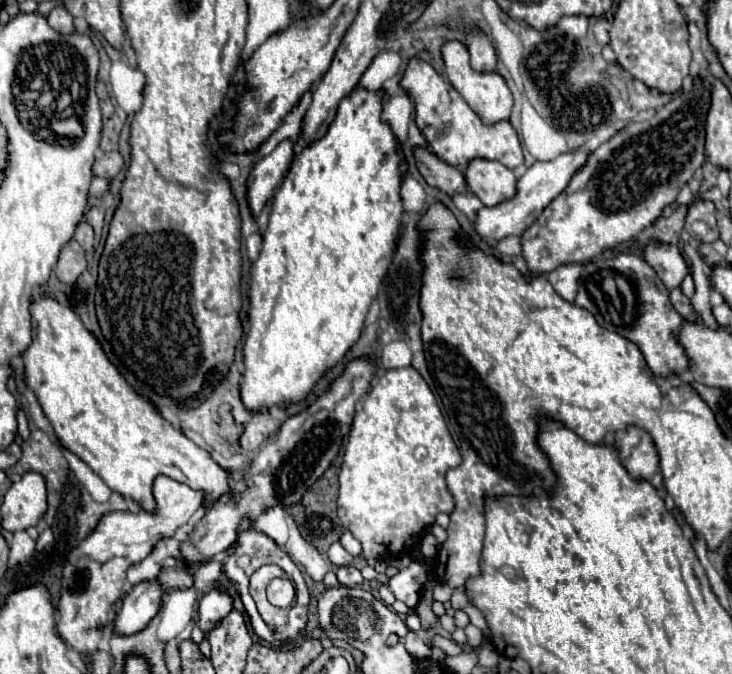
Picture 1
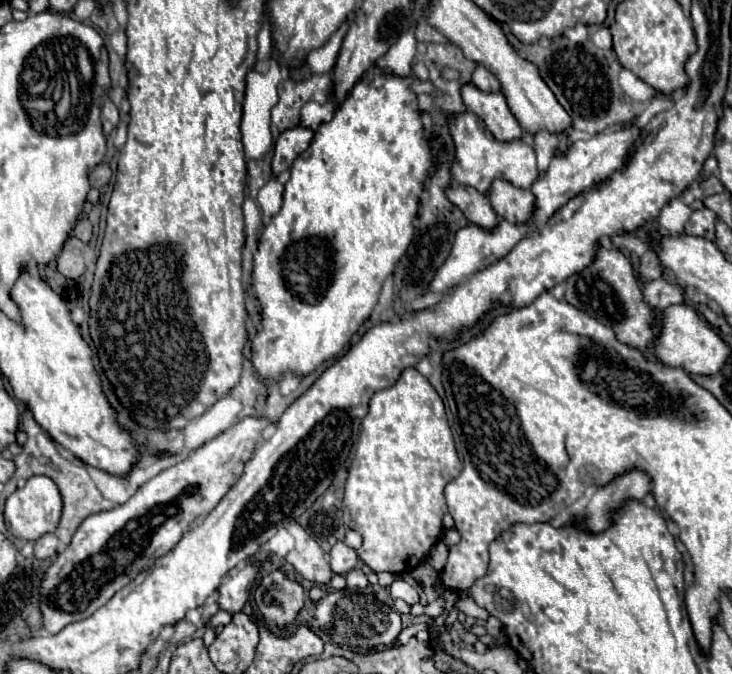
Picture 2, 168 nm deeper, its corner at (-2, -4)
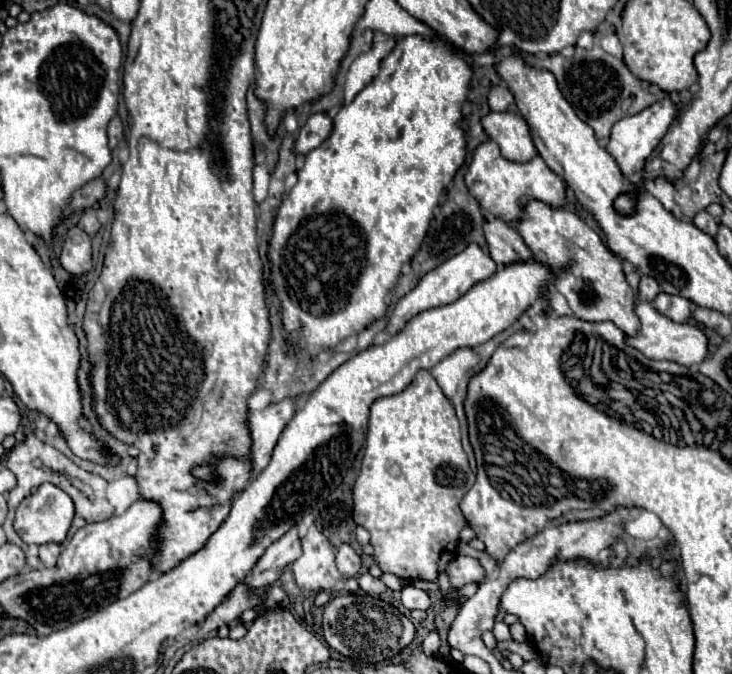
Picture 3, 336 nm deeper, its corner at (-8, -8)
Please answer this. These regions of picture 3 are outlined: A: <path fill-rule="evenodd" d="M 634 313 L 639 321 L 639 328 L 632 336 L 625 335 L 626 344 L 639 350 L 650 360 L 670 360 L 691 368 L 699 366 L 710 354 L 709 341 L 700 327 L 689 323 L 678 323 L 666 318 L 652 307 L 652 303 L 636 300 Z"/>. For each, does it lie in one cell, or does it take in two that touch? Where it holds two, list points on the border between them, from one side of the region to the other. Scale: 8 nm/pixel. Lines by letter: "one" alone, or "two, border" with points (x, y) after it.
A: one

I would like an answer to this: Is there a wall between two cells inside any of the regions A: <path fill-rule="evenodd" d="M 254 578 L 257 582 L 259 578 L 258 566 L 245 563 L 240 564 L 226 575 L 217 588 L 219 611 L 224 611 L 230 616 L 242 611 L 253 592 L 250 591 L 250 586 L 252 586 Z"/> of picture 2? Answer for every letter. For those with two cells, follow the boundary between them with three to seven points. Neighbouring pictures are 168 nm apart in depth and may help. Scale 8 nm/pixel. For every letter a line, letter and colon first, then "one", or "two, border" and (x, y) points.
A: one

